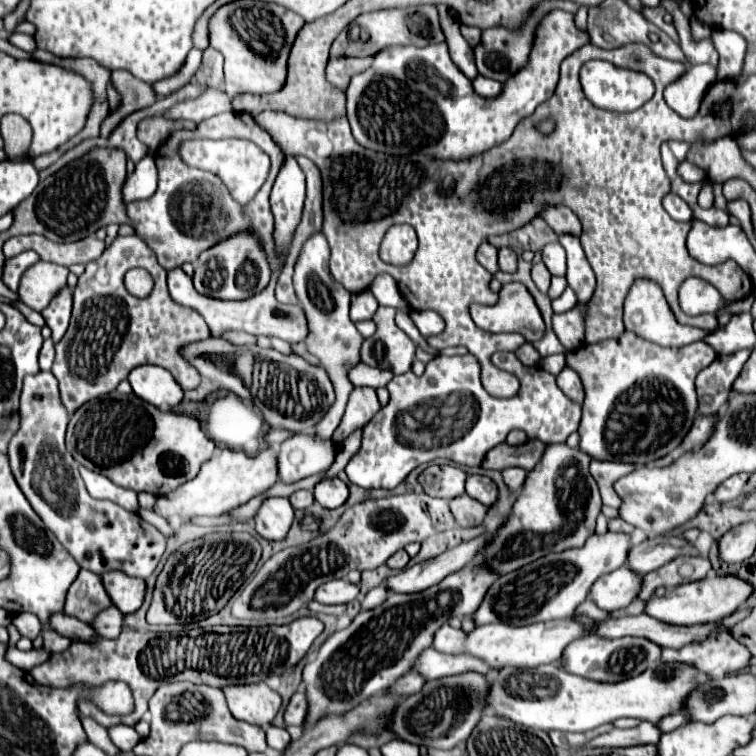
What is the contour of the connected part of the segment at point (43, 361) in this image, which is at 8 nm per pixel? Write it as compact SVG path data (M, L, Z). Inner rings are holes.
M45 339L43 347L41 347L41 353L39 353L39 367L41 367L41 371L51 371L53 357L55 357L53 339Z

